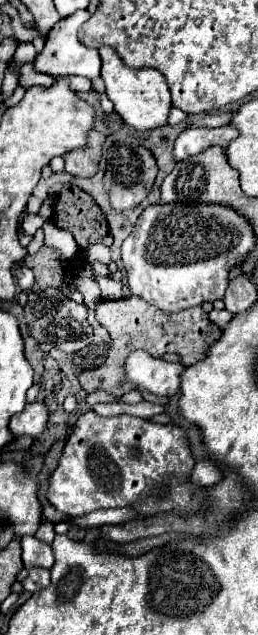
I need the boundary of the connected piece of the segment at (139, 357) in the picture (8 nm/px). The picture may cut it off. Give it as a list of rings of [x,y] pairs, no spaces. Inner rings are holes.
[[[133,351],[127,357],[125,373],[139,389],[161,397],[173,397],[179,393],[181,373],[185,365],[155,359],[145,351]]]

